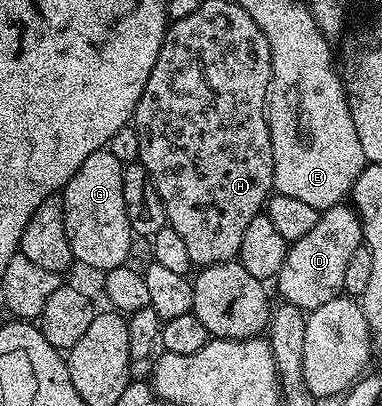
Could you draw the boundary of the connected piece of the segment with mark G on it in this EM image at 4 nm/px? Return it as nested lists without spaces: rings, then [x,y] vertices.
[[[103,148],[90,154],[62,189],[66,238],[70,238],[73,261],[93,268],[97,274],[125,267],[132,252],[134,237],[130,218],[126,218],[126,198],[122,198],[124,166],[123,159],[119,160],[112,150]]]

